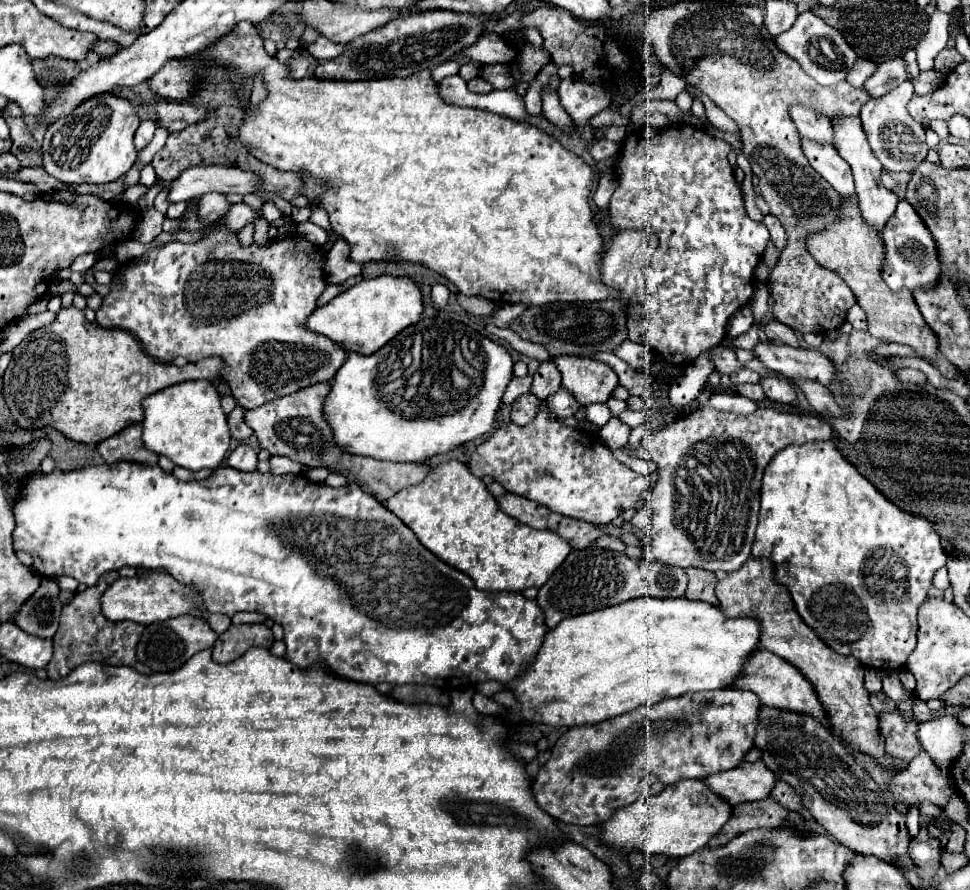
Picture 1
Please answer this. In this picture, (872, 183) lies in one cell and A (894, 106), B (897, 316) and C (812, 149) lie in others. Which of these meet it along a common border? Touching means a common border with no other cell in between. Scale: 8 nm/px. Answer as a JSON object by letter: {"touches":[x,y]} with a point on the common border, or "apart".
{"A":{"touches":[869,143]},"B":{"touches":[863,218]},"C":{"touches":[848,165]}}

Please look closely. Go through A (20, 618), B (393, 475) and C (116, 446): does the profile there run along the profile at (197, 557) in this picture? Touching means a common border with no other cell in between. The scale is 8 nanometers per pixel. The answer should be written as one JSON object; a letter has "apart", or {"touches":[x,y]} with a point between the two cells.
{"A":{"touches":[49,577]},"B":{"touches":[366,491]},"C":{"touches":[131,461]}}

